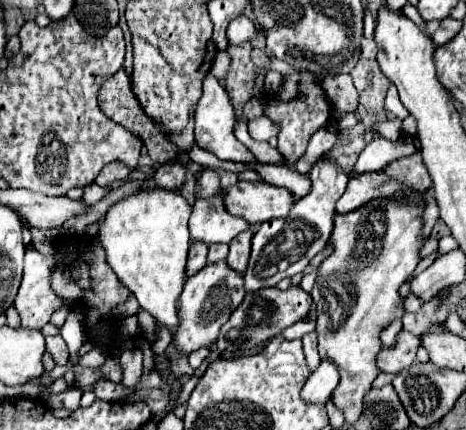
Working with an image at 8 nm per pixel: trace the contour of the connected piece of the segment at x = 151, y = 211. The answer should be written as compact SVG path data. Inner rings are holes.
M142 190L132 194L126 200L116 202L104 216L102 226L98 228L98 238L106 250L106 260L120 278L120 282L134 294L140 308L150 312L154 320L160 326L166 326L170 330L176 330L176 324L180 324L180 312L178 312L178 298L186 282L186 260L188 260L188 248L190 248L190 230L188 230L188 218L190 218L192 206L186 202L184 196L168 190Z

